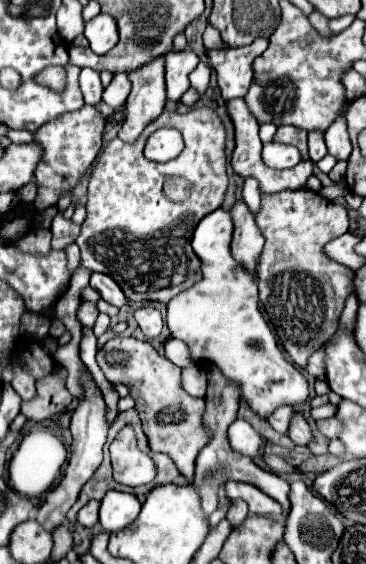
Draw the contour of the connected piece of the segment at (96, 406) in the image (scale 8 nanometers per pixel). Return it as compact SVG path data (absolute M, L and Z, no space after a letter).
M85 368L83 374L81 374L81 390L83 394L79 396L79 406L75 408L73 412L73 418L71 418L71 436L73 436L73 442L71 442L71 454L69 454L69 462L67 462L67 468L65 468L65 474L61 478L61 482L47 494L45 502L41 504L39 512L37 512L37 522L47 530L47 532L53 532L57 526L63 526L65 524L65 514L67 510L75 504L83 484L95 474L95 470L99 468L101 460L103 460L103 444L105 444L105 438L107 438L107 404L97 388L97 384L93 382L89 370Z

